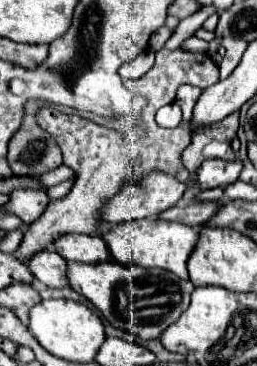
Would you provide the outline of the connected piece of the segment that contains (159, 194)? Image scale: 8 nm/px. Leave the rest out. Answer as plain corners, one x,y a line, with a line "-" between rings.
151,172
147,178
141,180
141,184
127,184
117,196
113,196
105,208
101,210
101,218
107,222
129,222
129,220
139,220
139,218
155,218
157,214
161,214
163,210
175,206
175,202
183,196
185,192
185,184
177,182
173,176
161,174
161,172

